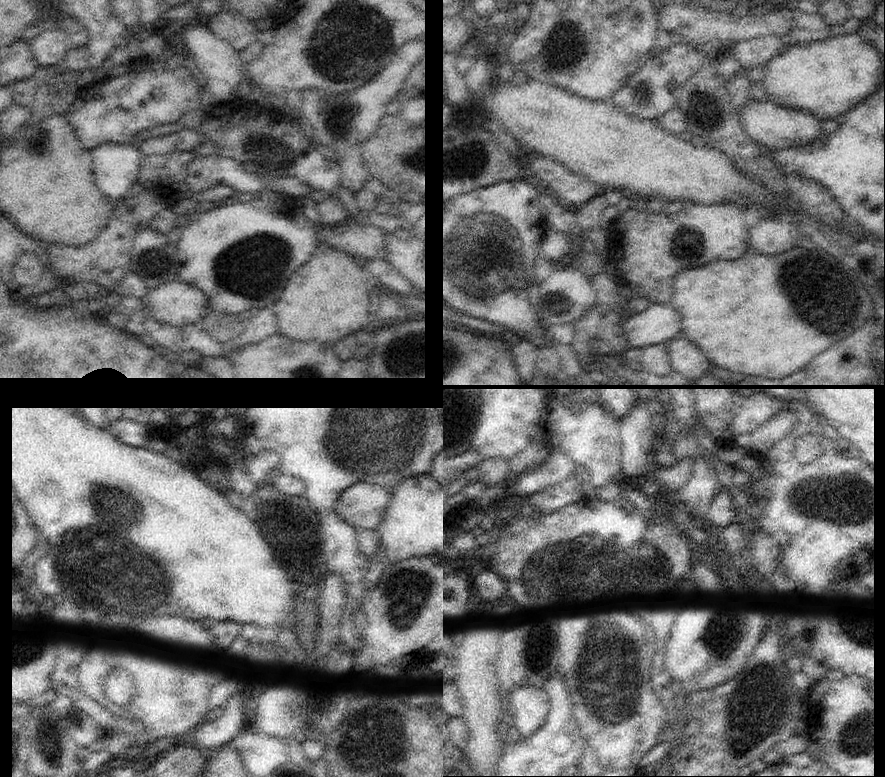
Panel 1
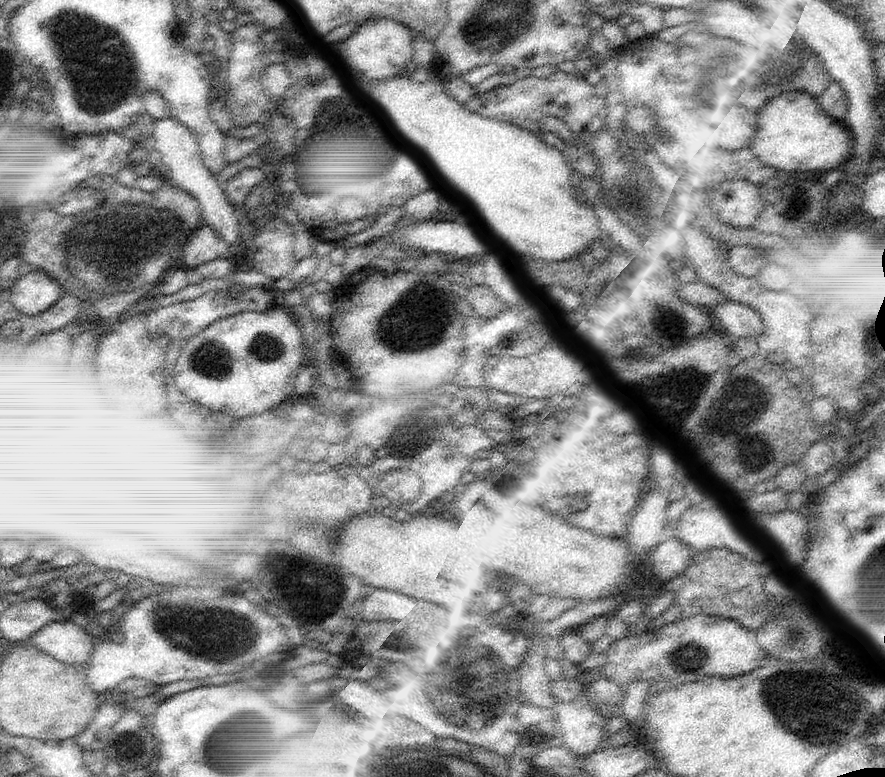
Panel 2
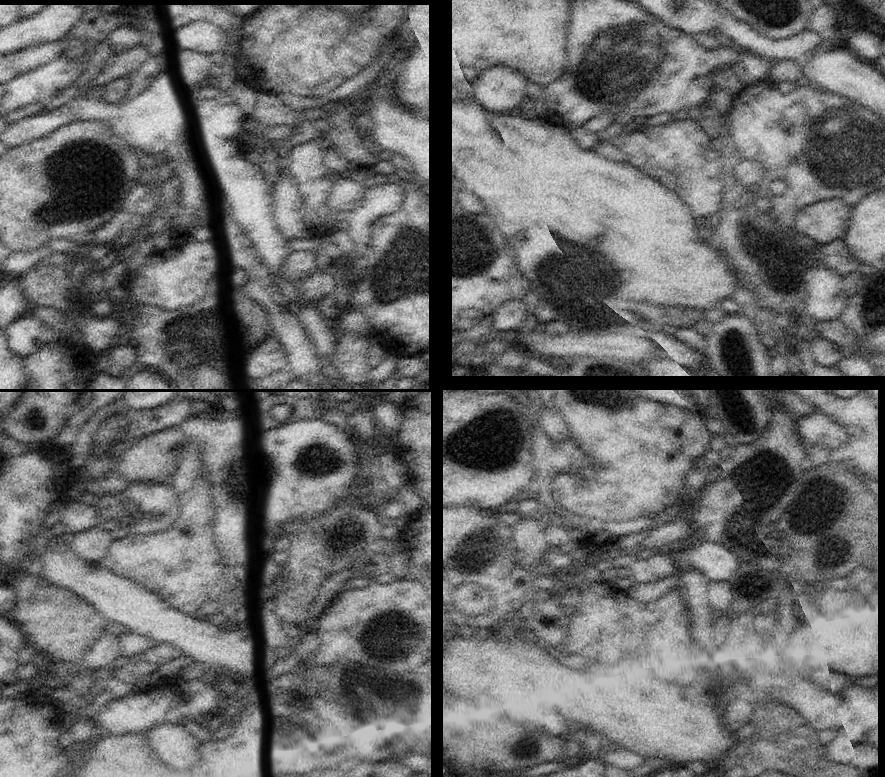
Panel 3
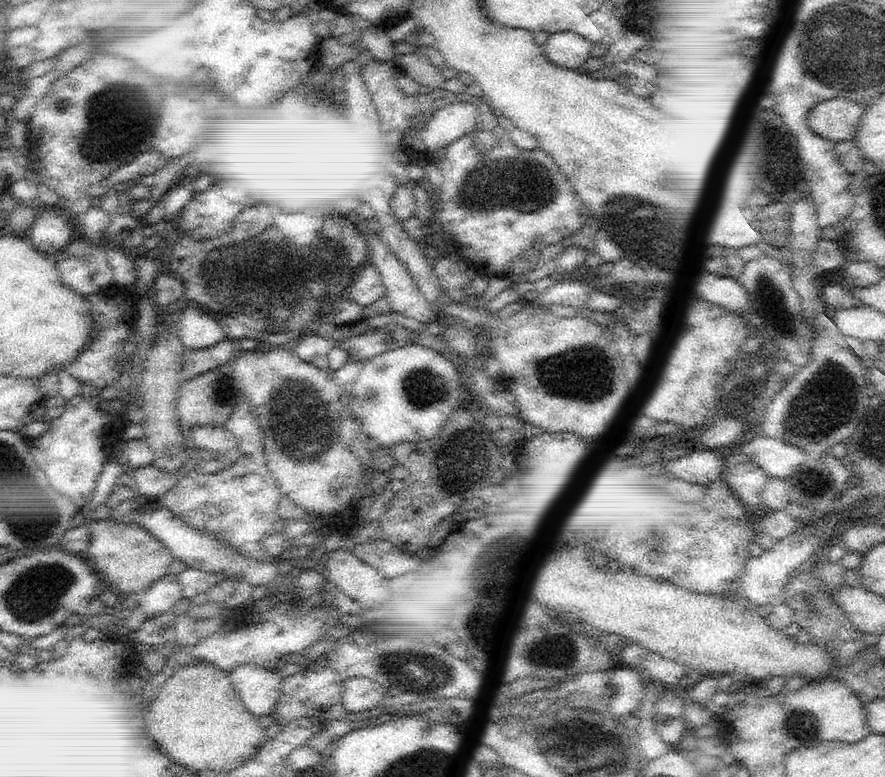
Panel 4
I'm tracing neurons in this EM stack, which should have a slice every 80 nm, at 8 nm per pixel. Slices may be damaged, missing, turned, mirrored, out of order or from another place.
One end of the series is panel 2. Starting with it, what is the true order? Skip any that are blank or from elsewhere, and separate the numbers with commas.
2, 3, 4, 1

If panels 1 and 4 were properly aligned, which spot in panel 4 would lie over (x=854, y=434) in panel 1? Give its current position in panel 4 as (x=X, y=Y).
(x=531, y=127)

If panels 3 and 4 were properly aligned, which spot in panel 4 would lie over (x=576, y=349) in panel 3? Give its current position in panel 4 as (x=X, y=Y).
(x=653, y=289)

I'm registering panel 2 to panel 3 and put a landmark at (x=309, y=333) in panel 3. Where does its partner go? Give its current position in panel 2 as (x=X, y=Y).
(x=242, y=223)

